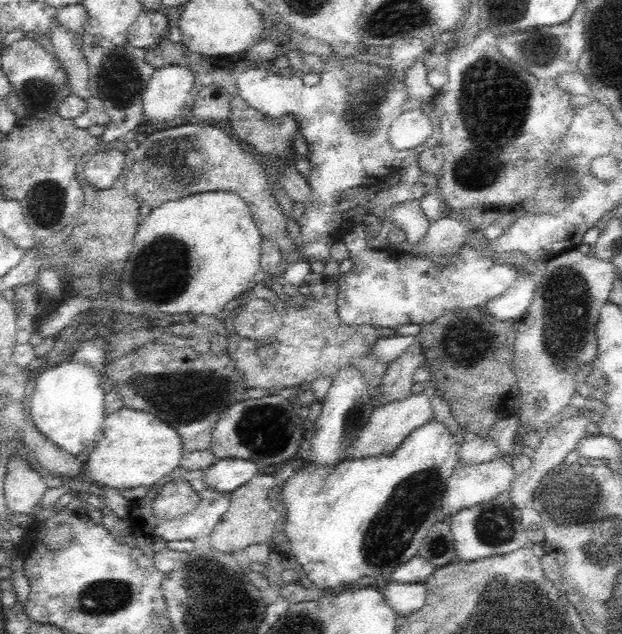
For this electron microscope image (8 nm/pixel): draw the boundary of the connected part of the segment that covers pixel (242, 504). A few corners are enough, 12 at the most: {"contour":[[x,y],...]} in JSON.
{"contour":[[258,472],[231,492],[210,546],[234,554],[271,542],[281,517],[275,478]]}

